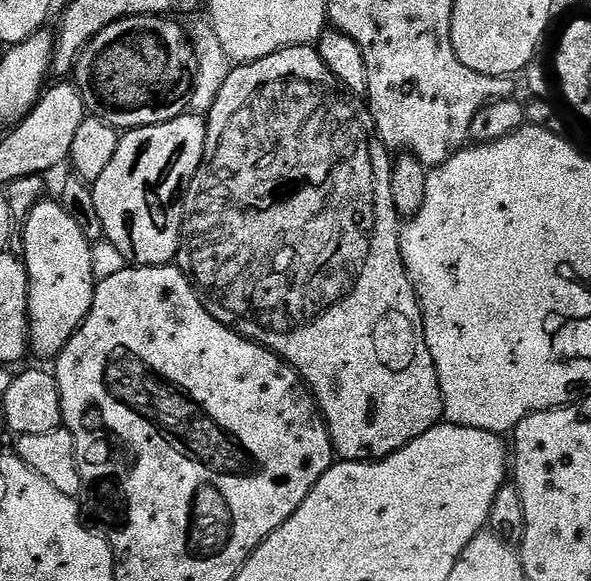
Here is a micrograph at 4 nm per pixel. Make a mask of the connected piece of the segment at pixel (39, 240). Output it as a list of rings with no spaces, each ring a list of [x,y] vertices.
[[[45,198],[34,206],[28,220],[22,225],[24,232],[24,269],[28,271],[28,338],[33,353],[55,358],[70,342],[70,338],[80,329],[88,316],[92,299],[96,293],[98,275],[92,265],[94,244],[86,238],[78,223],[64,209],[61,201]]]

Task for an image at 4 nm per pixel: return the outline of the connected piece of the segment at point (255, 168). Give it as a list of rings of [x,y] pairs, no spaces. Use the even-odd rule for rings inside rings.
[[[299,44],[278,50],[261,60],[233,67],[206,114],[206,123],[208,137],[204,147],[204,163],[196,171],[188,188],[184,230],[180,234],[178,253],[178,267],[191,280],[193,288],[200,295],[202,306],[206,306],[208,313],[218,322],[247,340],[272,349],[281,360],[300,373],[320,405],[332,436],[335,455],[340,460],[384,460],[402,450],[402,446],[414,442],[414,438],[422,438],[426,430],[444,420],[444,399],[434,358],[430,358],[430,350],[426,346],[420,299],[416,297],[400,253],[402,217],[396,210],[392,189],[394,160],[388,157],[390,149],[376,133],[376,123],[372,121],[372,111],[367,103],[349,92],[337,76],[330,74],[315,47]]]

